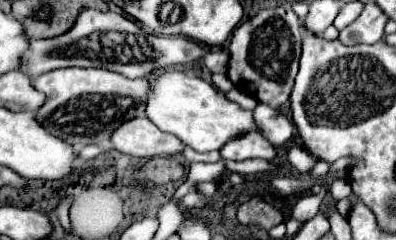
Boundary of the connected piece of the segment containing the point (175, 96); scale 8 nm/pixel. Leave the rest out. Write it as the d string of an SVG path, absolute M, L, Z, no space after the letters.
M165 69L151 81L145 101L145 115L161 131L175 135L183 145L189 145L199 153L219 151L231 137L247 131L257 131L251 119L251 111L243 111L241 107L225 99L221 91L217 91L201 77L177 69Z

